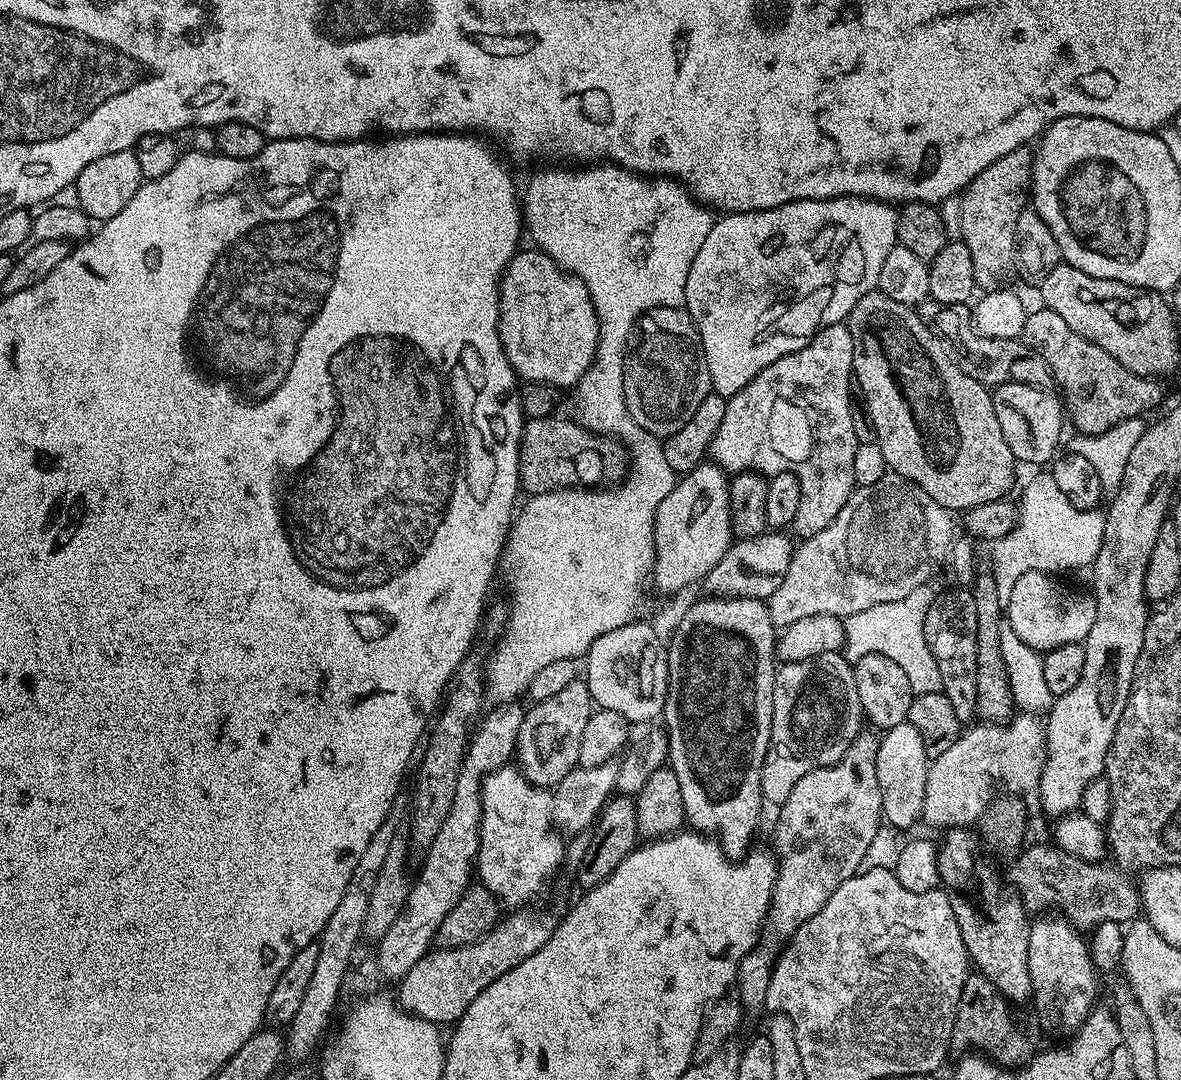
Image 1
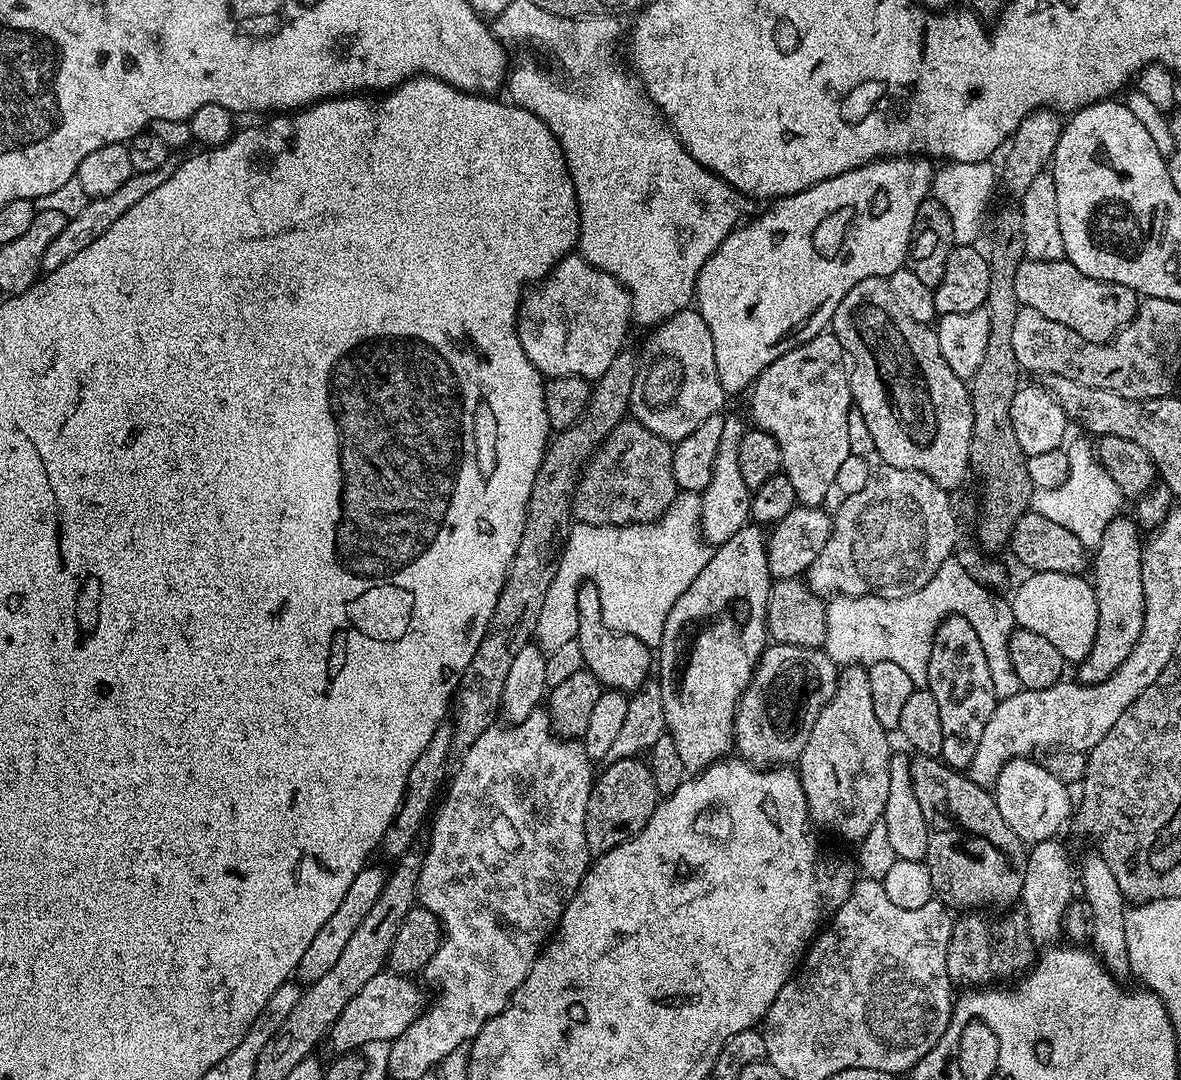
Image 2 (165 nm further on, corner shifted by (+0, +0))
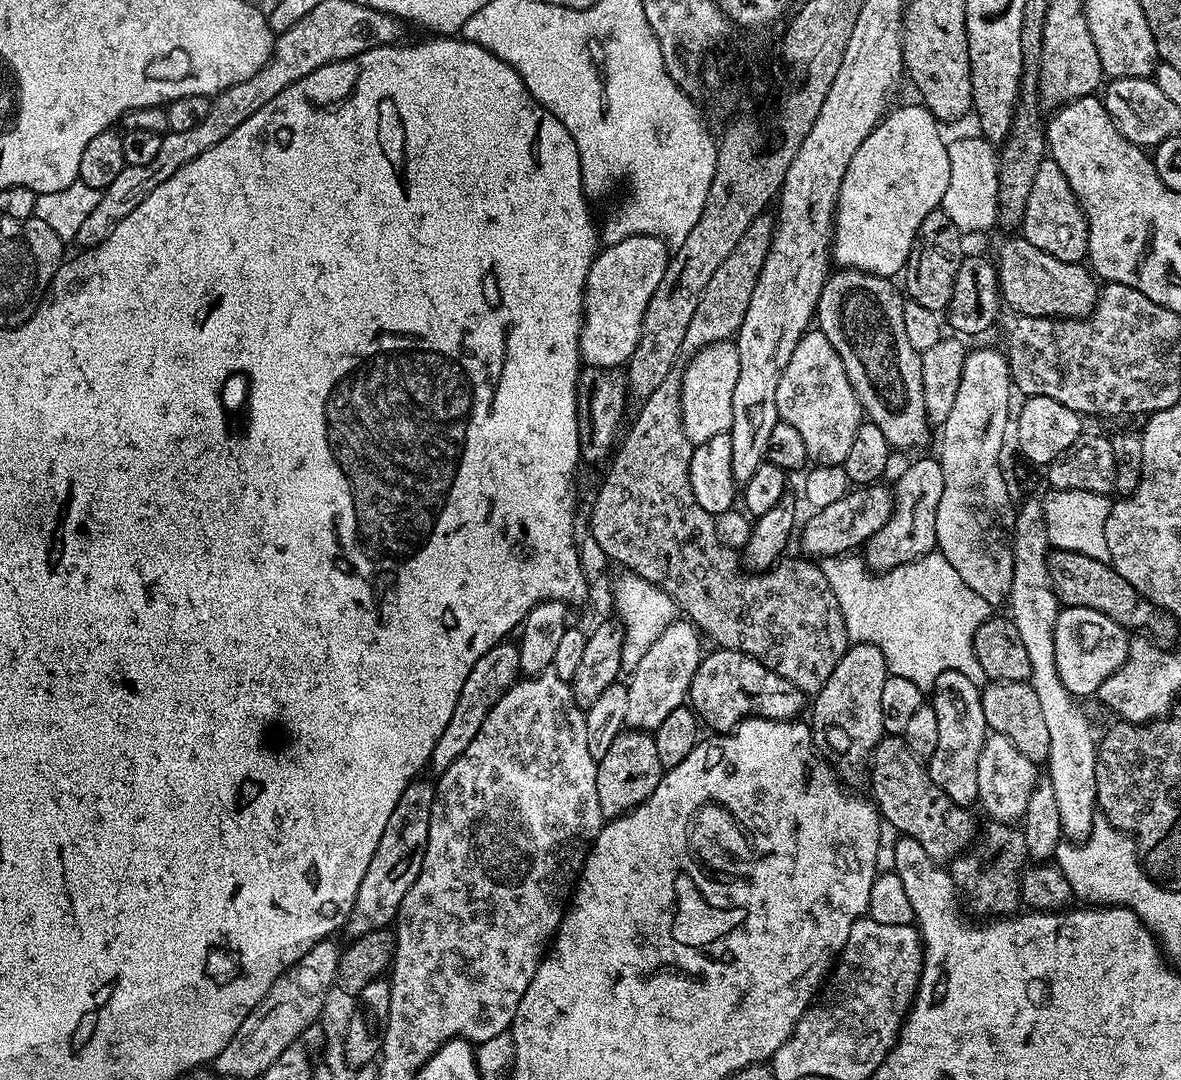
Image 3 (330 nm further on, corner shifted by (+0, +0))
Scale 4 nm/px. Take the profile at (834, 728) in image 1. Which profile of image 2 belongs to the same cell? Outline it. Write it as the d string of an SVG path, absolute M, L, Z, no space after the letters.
M769 643L736 707L734 748L739 759L757 766L795 765L818 714L834 694L837 675L838 666L820 648Z

